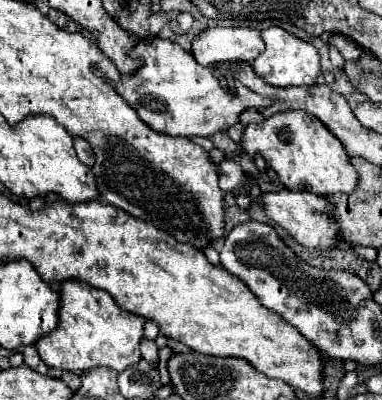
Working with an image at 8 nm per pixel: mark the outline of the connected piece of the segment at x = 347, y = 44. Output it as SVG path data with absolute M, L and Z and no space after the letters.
M336 34L329 38L328 43L336 47L345 60L355 62L359 60L362 48L353 40Z

